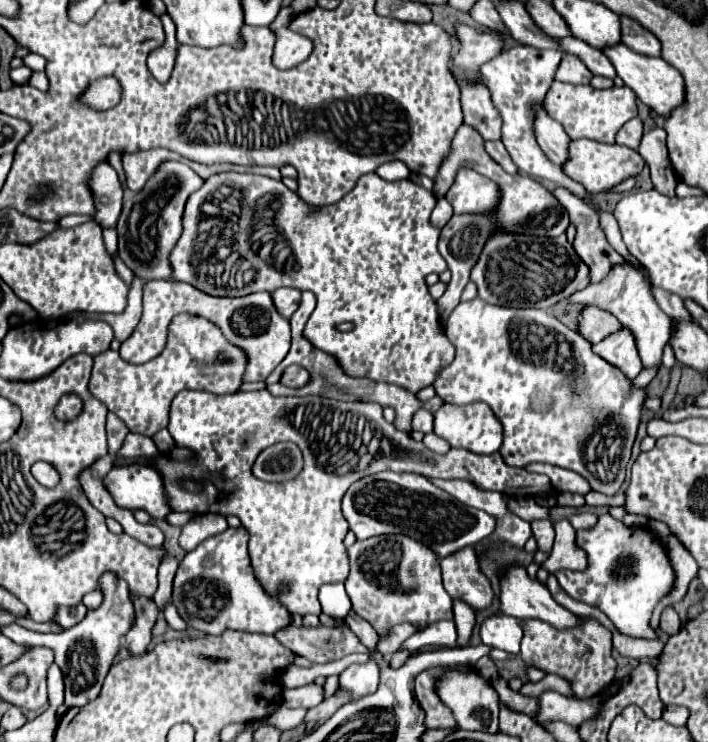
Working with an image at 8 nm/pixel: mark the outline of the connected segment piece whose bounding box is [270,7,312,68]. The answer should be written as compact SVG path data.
M283 7L270 24L270 30L276 34L274 62L280 66L288 66L288 68L304 62L312 52L312 42L306 36L290 30L290 21L295 16L289 7Z

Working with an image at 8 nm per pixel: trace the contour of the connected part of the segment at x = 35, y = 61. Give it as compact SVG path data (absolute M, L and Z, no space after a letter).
M30 53L23 58L24 65L29 67L33 71L44 71L46 66L46 60L34 53Z

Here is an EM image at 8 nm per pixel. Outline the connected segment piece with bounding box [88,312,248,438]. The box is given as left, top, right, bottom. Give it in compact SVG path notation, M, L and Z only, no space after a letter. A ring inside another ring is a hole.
M182 312L170 322L166 348L146 364L128 364L114 350L96 354L88 390L92 396L102 400L110 412L122 418L130 432L152 438L168 426L170 402L180 390L202 390L218 396L234 394L244 382L246 364L248 358L244 350L228 342L216 324ZM218 358L226 360L222 362Z

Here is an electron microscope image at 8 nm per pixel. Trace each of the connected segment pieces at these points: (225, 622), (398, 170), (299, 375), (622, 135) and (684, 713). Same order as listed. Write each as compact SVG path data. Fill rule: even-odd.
M244 526L228 528L222 534L204 540L182 558L174 576L172 602L182 620L204 634L220 634L228 628L274 634L290 624L288 610L266 596L254 578L248 556L248 532Z
M390 162L390 164L384 164L376 170L376 174L384 180L390 180L390 182L396 182L396 180L406 180L408 178L408 168L400 162Z
M288 366L282 374L282 380L280 380L284 386L290 386L290 388L300 388L308 382L308 370L302 368L302 366Z
M636 116L618 130L616 144L624 144L628 148L638 148L640 138L642 138L642 120Z
M666 706L662 714L662 718L674 726L686 726L688 716L690 716L690 710L684 706Z

